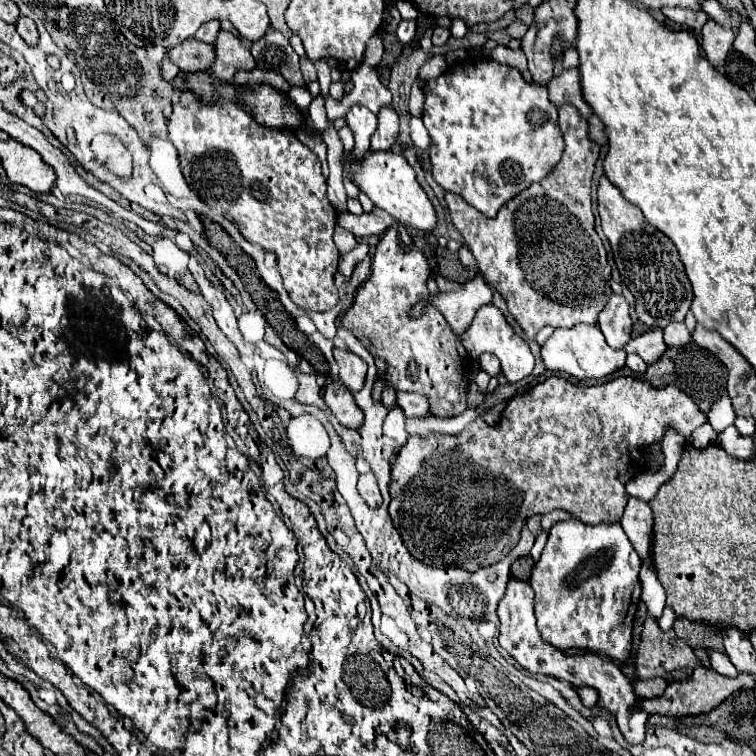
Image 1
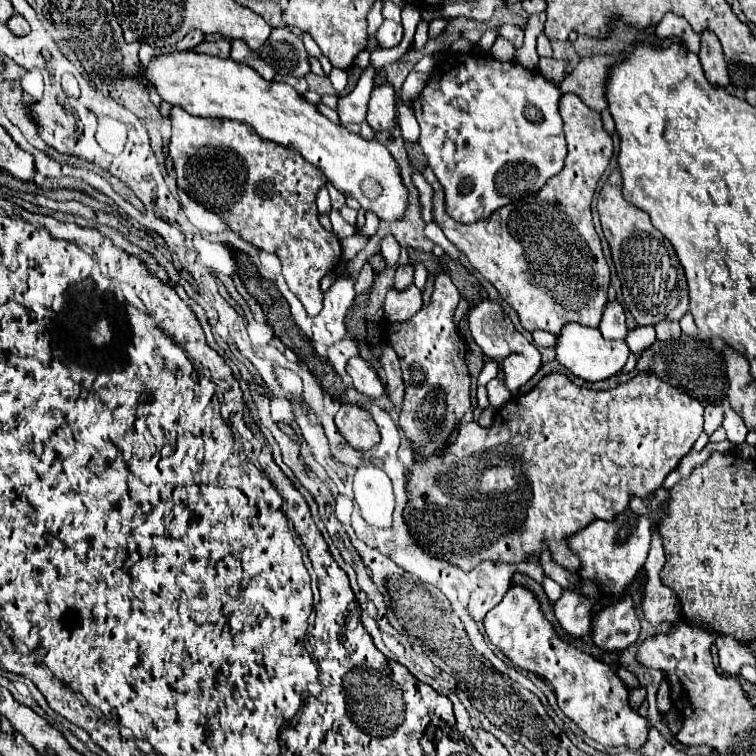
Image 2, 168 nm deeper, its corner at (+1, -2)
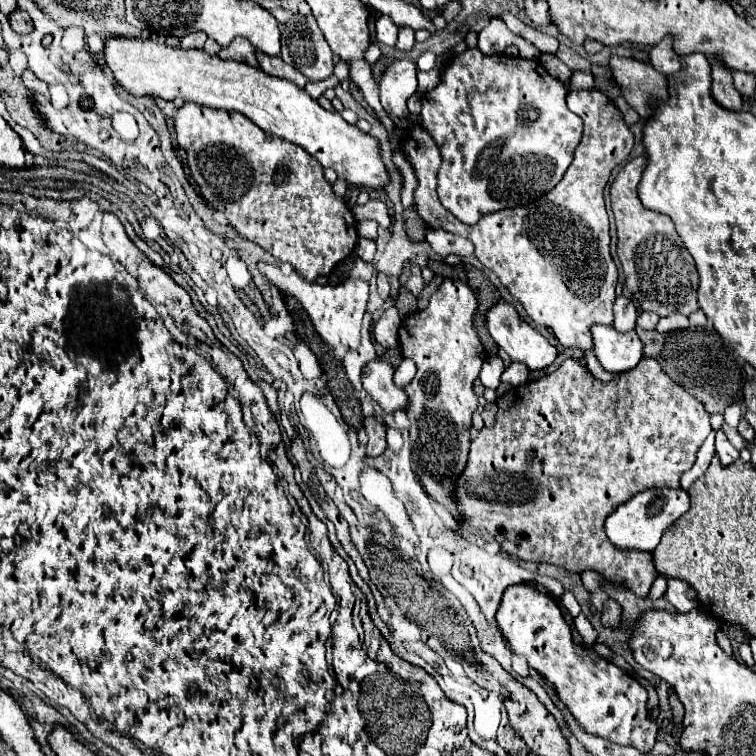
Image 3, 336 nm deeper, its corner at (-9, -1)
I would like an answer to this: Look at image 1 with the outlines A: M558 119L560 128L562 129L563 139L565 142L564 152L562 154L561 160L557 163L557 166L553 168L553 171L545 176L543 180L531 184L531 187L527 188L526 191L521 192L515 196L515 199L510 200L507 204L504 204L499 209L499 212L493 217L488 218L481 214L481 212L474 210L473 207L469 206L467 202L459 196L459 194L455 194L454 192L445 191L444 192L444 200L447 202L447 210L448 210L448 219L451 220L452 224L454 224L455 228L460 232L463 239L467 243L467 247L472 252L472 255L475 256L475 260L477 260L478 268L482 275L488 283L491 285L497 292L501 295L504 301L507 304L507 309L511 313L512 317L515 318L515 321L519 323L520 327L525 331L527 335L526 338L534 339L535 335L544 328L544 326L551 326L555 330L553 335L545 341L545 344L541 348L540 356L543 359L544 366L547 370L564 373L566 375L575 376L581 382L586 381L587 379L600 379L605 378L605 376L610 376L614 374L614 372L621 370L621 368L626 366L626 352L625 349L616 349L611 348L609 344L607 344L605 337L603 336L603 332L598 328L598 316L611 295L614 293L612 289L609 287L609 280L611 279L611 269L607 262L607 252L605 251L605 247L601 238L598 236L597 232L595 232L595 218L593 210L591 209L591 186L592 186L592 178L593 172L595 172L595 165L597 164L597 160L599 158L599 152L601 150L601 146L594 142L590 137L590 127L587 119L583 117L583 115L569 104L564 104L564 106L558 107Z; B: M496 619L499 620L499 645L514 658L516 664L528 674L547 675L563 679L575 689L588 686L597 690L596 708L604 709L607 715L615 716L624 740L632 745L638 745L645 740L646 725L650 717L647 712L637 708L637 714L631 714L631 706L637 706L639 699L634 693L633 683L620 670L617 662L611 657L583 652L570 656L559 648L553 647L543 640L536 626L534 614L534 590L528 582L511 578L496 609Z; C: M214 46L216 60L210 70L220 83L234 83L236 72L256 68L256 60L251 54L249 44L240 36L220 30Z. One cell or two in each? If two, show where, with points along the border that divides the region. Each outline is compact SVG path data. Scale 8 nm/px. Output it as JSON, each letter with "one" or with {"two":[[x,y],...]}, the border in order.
{"A":{"two":[[595,325],[579,322],[570,327],[555,328]]},"B":"one","C":"one"}

